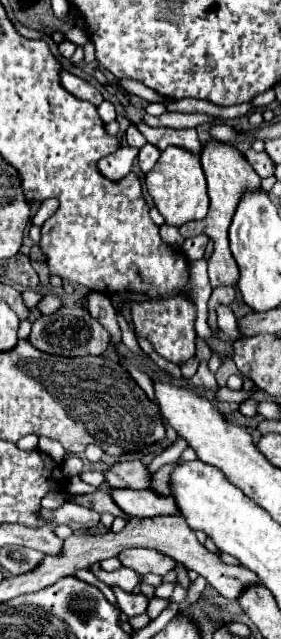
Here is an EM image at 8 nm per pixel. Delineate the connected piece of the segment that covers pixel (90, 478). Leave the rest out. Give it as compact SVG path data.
M82 471L78 477L80 477L84 483L92 485L92 487L100 487L100 485L104 483L104 475L102 475L102 473L96 473L96 471Z

